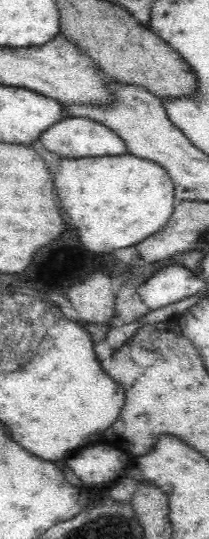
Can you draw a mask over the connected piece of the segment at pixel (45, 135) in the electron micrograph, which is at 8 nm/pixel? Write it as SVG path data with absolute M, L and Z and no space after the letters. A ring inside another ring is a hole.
M64 116L56 124L46 128L39 136L38 143L48 151L54 152L61 159L82 159L92 156L120 156L126 153L126 145L118 134L98 121L82 117Z

